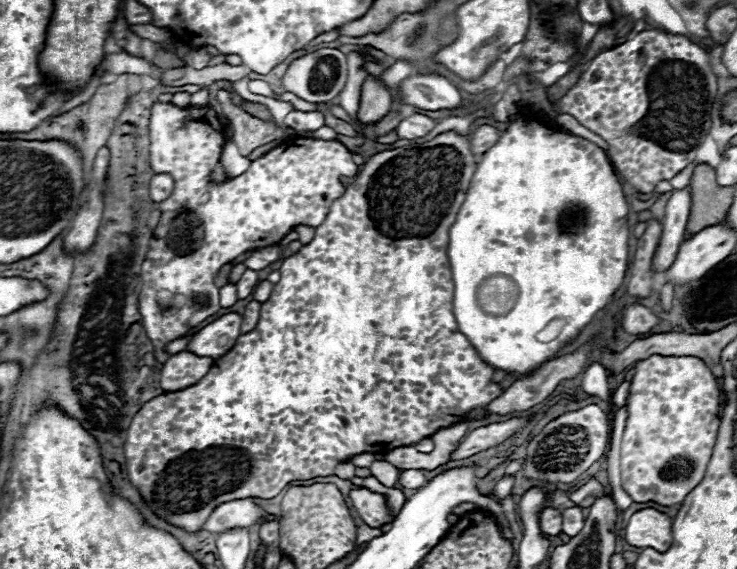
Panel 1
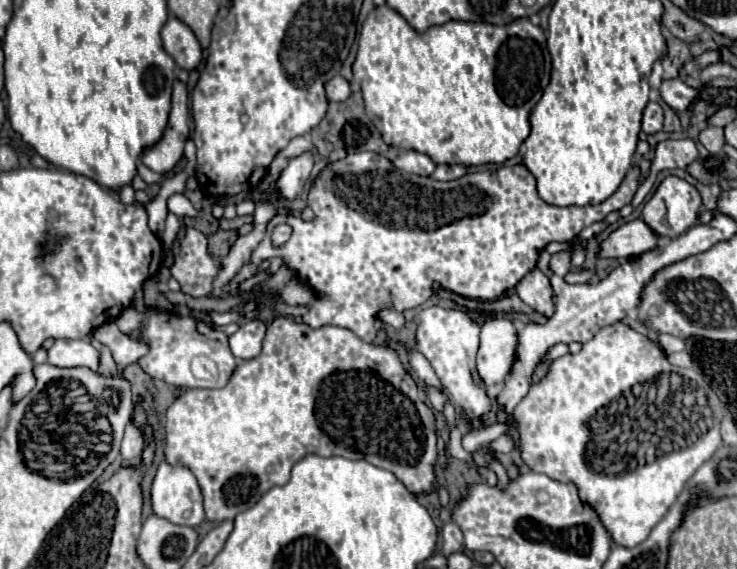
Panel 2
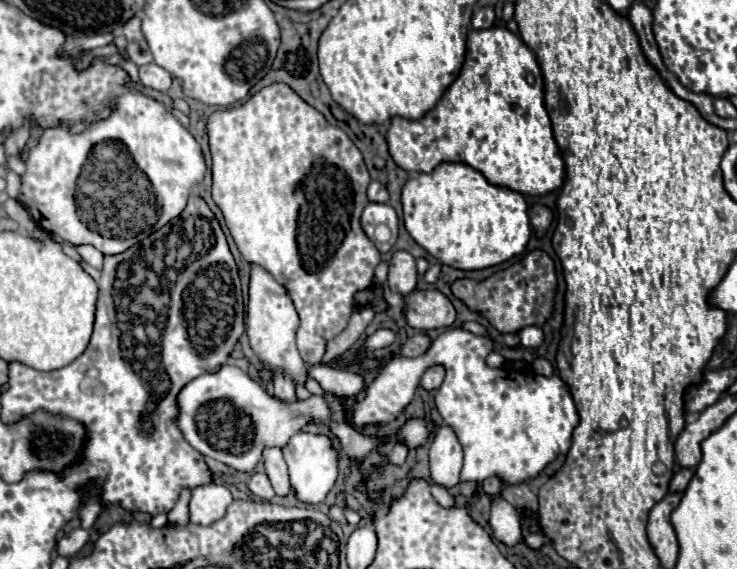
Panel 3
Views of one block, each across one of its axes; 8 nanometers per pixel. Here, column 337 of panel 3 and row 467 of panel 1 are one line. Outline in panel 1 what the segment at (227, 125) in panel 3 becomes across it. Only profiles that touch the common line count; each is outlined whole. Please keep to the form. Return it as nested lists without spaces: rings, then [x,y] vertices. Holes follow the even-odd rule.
[[[454,130],[442,132],[426,142],[412,142],[400,146],[396,150],[384,150],[370,156],[356,180],[346,188],[346,192],[334,200],[326,220],[316,228],[314,238],[304,244],[296,254],[282,260],[280,266],[280,282],[274,286],[268,302],[262,304],[260,320],[254,332],[238,336],[234,348],[214,360],[210,372],[194,386],[178,392],[166,392],[142,404],[142,408],[134,414],[130,428],[126,430],[126,468],[128,480],[138,488],[144,502],[150,510],[178,526],[186,532],[200,532],[214,508],[218,504],[240,500],[240,498],[272,498],[280,494],[294,480],[310,480],[318,476],[332,476],[334,468],[340,462],[348,462],[356,454],[388,454],[394,448],[410,446],[420,442],[422,438],[432,436],[440,428],[448,428],[456,422],[464,420],[464,414],[476,406],[486,406],[494,398],[502,394],[502,388],[494,384],[490,378],[494,370],[486,366],[468,338],[458,330],[456,318],[452,312],[454,284],[448,262],[448,230],[456,220],[456,214],[464,202],[464,194],[476,170],[476,156],[470,152],[470,142],[466,136],[460,136]]]

